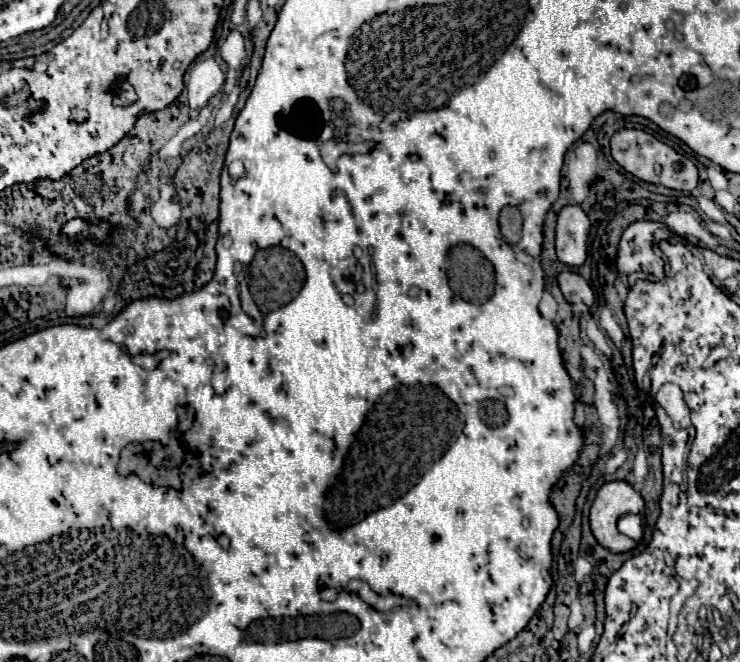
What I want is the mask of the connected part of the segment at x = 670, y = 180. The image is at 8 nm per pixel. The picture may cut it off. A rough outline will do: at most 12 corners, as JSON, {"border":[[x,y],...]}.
{"border":[[618,130],[612,158],[636,178],[694,190],[698,170],[644,130]]}

